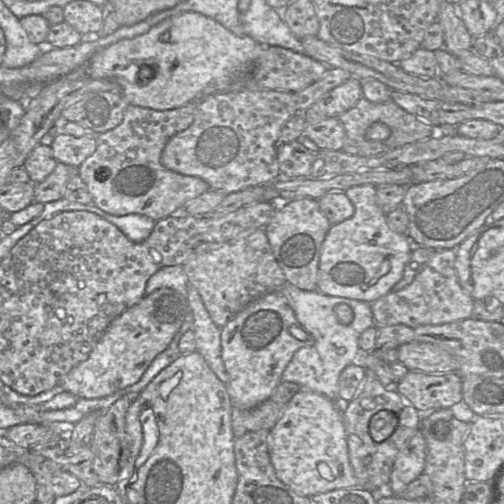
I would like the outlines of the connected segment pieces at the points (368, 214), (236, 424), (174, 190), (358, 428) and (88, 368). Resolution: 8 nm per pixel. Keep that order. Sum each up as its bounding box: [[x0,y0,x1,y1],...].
[[318,184,414,302],[232,382,301,439],[78,101,210,221],[339,369,422,495],[59,288,188,399]]

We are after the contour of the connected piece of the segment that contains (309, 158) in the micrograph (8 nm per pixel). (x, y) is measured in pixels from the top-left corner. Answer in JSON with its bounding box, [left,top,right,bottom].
[277,140,314,178]

